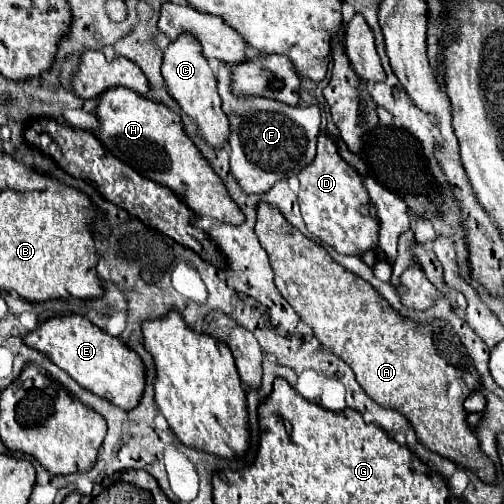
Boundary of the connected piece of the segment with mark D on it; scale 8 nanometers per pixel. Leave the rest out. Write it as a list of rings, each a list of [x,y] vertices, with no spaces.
[[[319,134],[317,156],[305,170],[301,170],[299,182],[301,214],[313,236],[333,246],[339,254],[359,256],[377,246],[379,218],[375,214],[375,206],[369,202],[361,176],[339,156],[335,142],[327,134]]]

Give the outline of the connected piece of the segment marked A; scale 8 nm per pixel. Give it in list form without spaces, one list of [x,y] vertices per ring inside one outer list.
[[[259,204],[255,234],[269,256],[271,268],[275,272],[275,286],[281,296],[295,308],[299,318],[313,328],[315,338],[351,366],[359,386],[367,392],[367,396],[383,408],[401,412],[411,422],[417,440],[421,440],[425,448],[455,464],[461,464],[467,470],[473,470],[487,484],[495,482],[495,466],[487,456],[481,454],[479,442],[473,430],[467,426],[463,410],[465,398],[479,386],[479,374],[475,372],[467,350],[461,346],[449,324],[445,320],[435,320],[431,326],[423,328],[401,318],[363,278],[337,264],[321,244],[301,234],[273,204]]]

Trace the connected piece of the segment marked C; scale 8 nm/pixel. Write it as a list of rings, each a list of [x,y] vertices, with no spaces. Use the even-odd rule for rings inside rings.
[[[191,34],[179,36],[173,44],[169,44],[163,52],[161,66],[169,96],[181,106],[181,110],[197,124],[197,132],[207,146],[213,150],[221,150],[229,140],[229,120],[221,110],[221,98],[217,94],[217,78],[207,60],[201,54],[201,46]]]

